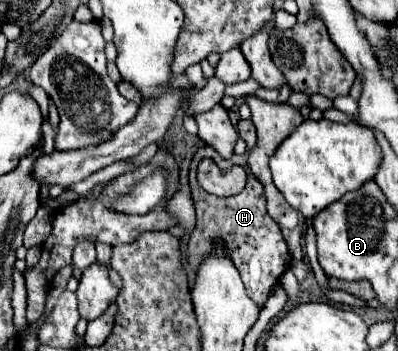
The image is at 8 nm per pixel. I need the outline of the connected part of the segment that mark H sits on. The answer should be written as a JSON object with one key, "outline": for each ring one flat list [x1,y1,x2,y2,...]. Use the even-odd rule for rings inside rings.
{"outline":[[193,159,189,181,191,181,191,193,197,209,197,227,191,233,187,243,189,265,193,267,193,271,197,271,205,261,205,257,217,249,217,241,221,241,225,255,233,261,233,265,241,273,249,299,253,299,259,307,263,307,271,291,279,285,283,273,291,269,291,255,281,235,279,223,275,223,273,217,269,217,267,213,265,191,261,187,261,181,249,173,247,187,243,189,243,193,235,197,217,197,201,189,195,175,197,175,197,163]]}

